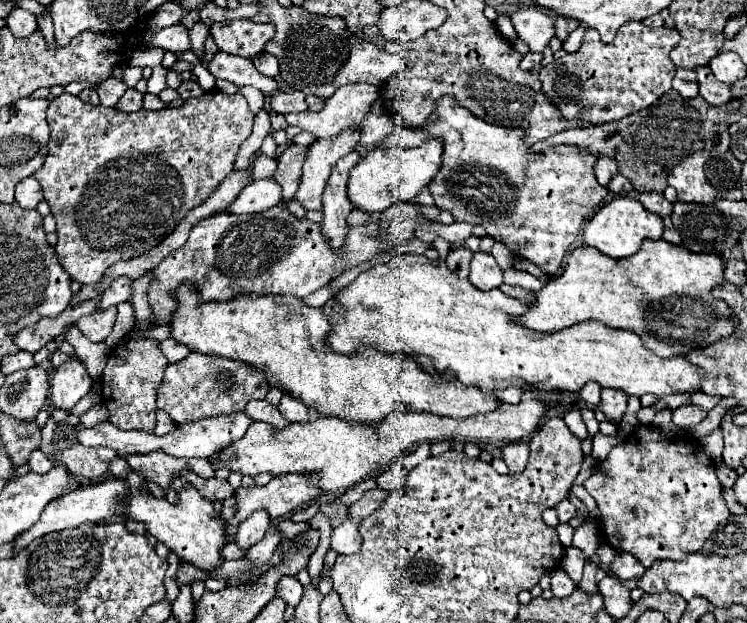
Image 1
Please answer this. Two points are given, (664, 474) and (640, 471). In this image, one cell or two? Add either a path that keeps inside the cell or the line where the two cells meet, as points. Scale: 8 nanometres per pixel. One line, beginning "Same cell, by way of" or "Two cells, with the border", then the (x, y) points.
Same cell, by way of (653, 481)

